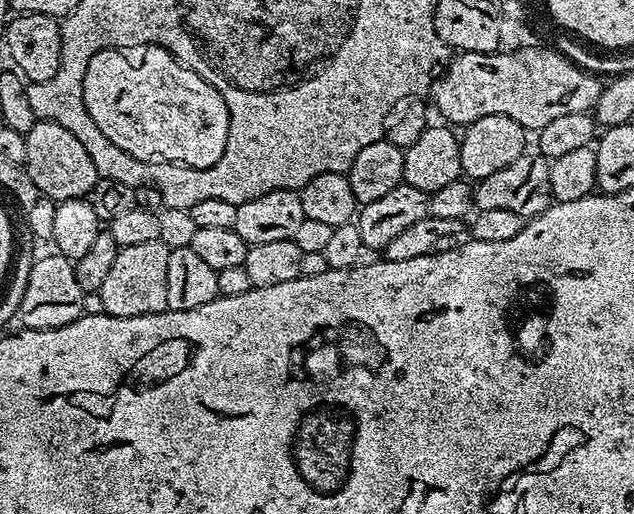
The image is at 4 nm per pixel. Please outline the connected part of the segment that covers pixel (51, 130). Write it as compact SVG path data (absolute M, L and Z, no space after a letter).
M37 121L33 128L25 133L27 141L27 161L25 172L37 186L38 192L49 199L60 201L63 199L84 199L90 189L98 181L95 165L91 165L91 157L87 157L87 149L63 125L55 125L44 121Z

